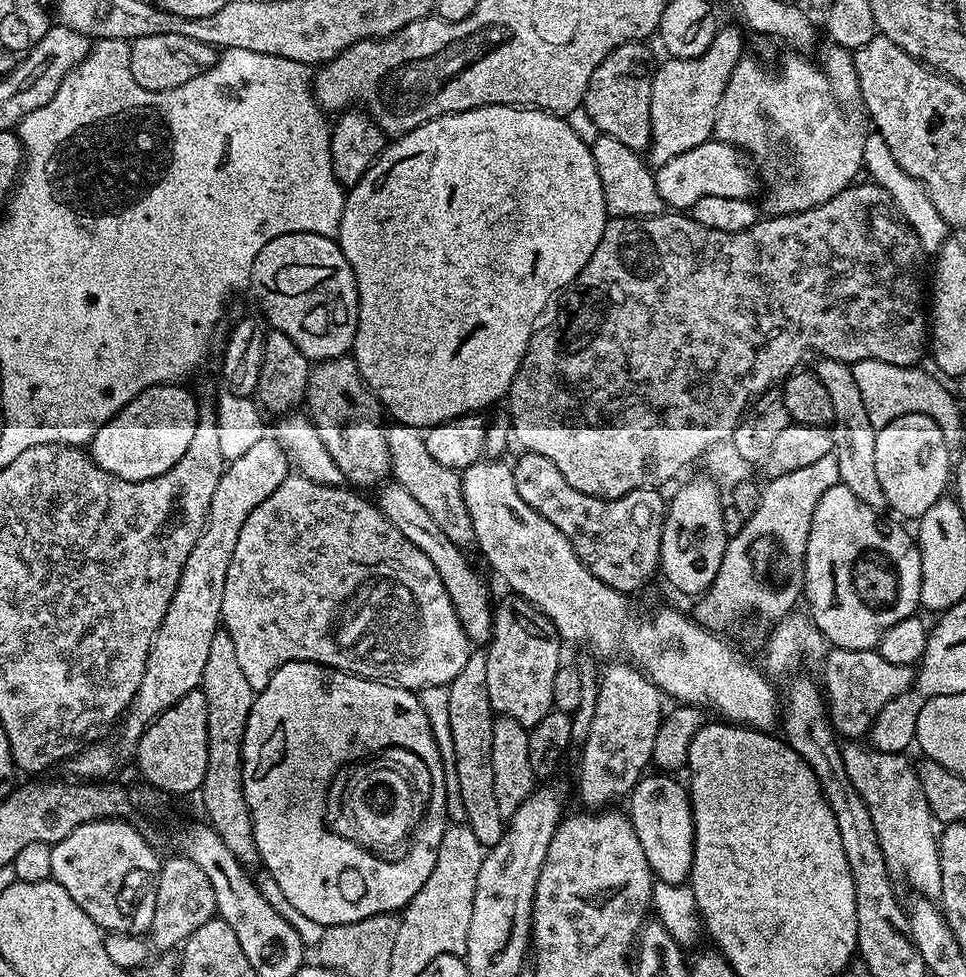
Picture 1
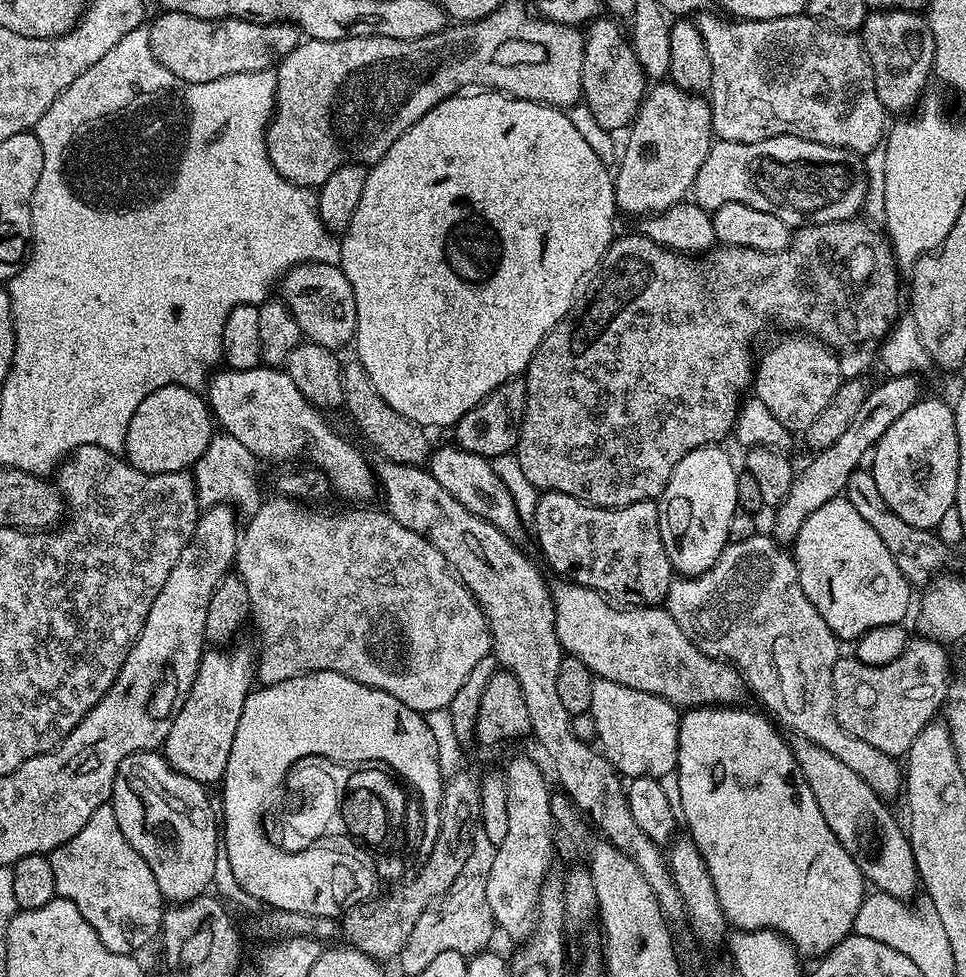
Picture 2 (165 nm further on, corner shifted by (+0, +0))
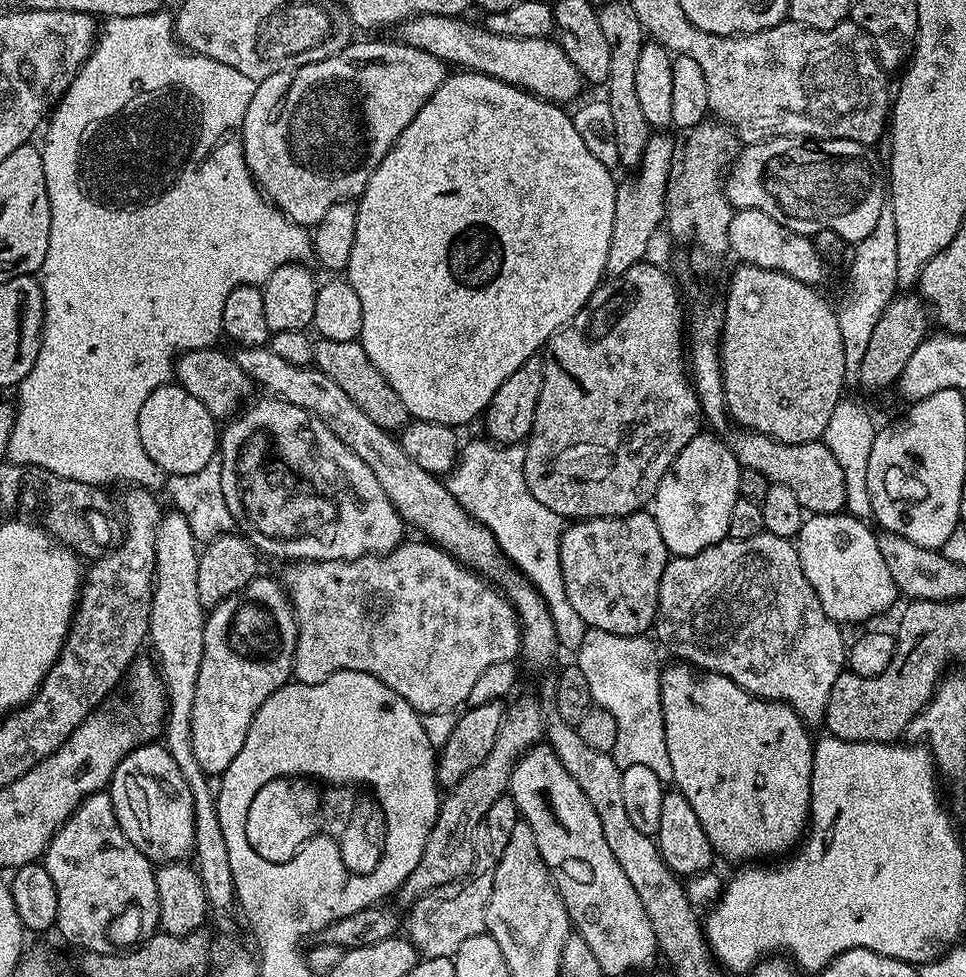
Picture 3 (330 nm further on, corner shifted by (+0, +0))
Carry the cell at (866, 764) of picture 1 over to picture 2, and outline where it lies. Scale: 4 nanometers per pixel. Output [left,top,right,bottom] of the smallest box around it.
[666,534,904,797]

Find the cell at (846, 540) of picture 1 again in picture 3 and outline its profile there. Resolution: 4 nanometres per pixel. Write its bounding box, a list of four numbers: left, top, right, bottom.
[794,512,898,626]

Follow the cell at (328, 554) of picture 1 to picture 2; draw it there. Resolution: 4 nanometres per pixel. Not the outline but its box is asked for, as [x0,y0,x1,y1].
[234,498,492,714]

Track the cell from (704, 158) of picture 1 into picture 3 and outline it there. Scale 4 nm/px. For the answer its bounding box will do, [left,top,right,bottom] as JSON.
[724,136,886,242]

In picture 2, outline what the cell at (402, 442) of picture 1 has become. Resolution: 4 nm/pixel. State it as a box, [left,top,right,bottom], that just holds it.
[342,362,430,465]

